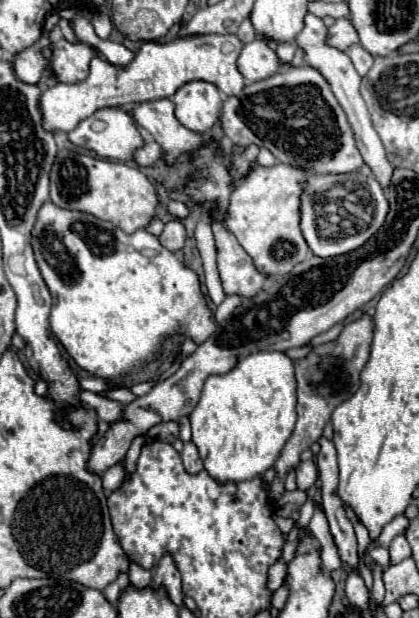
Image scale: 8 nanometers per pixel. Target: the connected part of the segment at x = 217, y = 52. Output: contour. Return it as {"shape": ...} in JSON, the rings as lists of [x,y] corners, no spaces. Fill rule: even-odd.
{"shape":[[[208,34],[178,38],[174,42],[144,42],[136,58],[126,66],[114,66],[102,58],[94,58],[90,64],[90,74],[78,84],[54,84],[40,96],[42,124],[46,132],[70,132],[78,122],[90,118],[96,110],[106,106],[126,106],[134,102],[146,102],[156,98],[170,98],[180,86],[192,80],[204,80],[218,86],[226,96],[238,96],[246,80],[240,74],[236,60],[242,50],[242,42],[234,34]]]}

